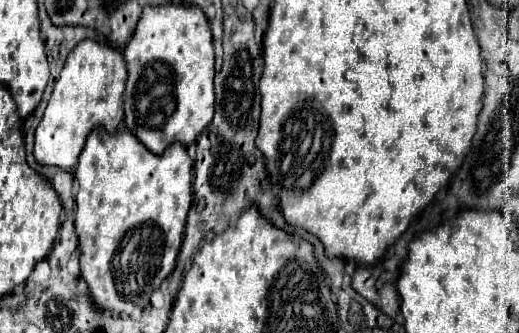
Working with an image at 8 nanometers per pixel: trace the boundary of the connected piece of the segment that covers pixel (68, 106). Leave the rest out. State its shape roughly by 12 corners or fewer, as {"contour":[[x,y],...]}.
{"contour":[[119,50],[67,56],[35,130],[35,160],[73,170],[93,128],[123,120]]}

